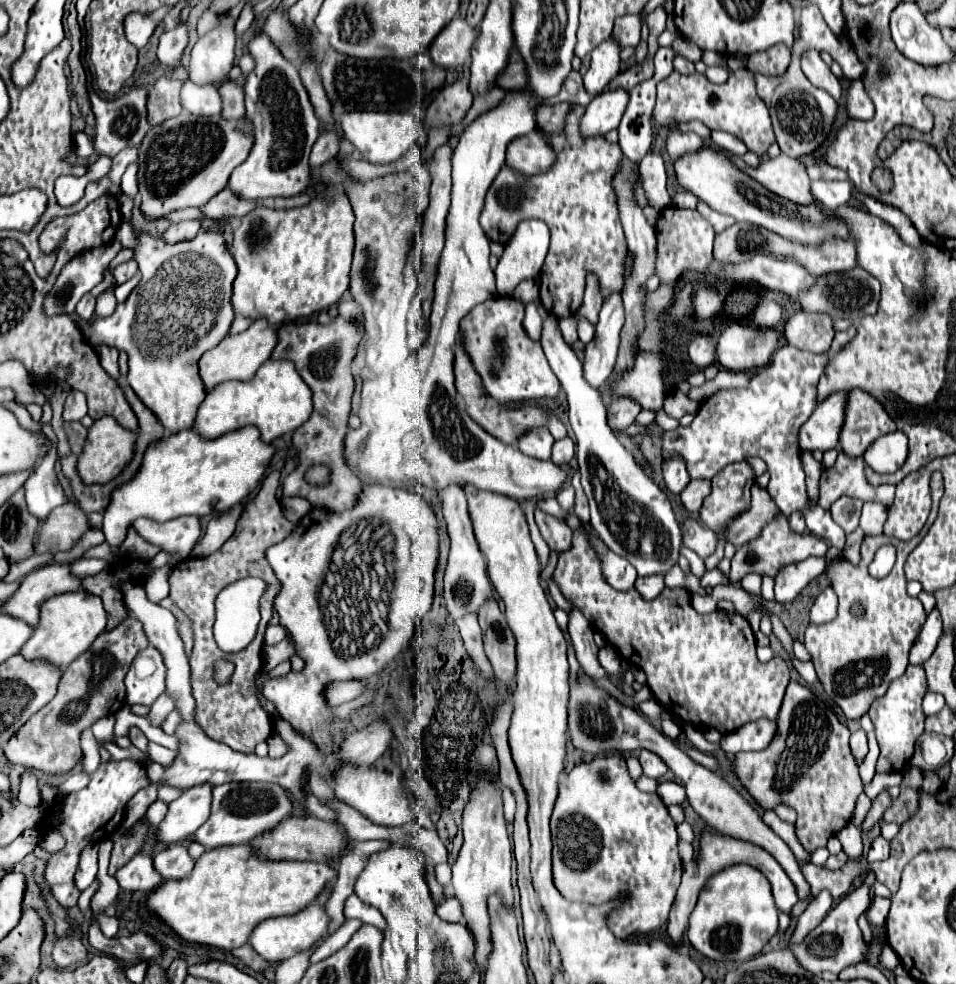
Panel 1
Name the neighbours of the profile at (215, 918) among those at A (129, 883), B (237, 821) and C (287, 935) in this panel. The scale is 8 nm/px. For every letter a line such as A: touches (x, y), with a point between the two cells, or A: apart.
A: touches (156, 888)
B: touches (227, 845)
C: touches (279, 916)

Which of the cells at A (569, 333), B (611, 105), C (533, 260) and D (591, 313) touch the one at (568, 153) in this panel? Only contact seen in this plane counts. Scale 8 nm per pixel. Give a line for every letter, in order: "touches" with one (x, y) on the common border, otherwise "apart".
A: touches (567, 317)
B: touches (579, 127)
C: touches (549, 236)
D: touches (585, 285)

